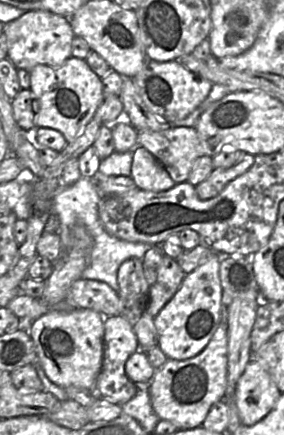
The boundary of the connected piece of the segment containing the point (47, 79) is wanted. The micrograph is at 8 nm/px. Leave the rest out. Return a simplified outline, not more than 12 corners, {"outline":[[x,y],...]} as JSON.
{"outline":[[85,59],[36,65],[35,128],[74,141],[103,96]]}

